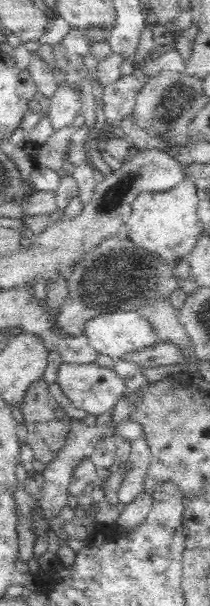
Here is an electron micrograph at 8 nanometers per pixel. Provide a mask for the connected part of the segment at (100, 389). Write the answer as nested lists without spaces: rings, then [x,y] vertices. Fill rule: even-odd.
[[[61,362],[57,370],[56,382],[75,408],[85,410],[87,414],[97,414],[97,416],[105,414],[107,410],[112,410],[123,393],[127,392],[127,384],[119,378],[113,368],[103,368],[96,363],[66,364]]]

